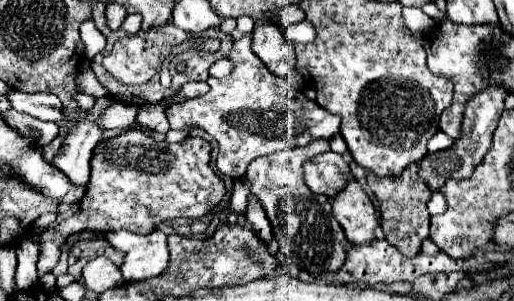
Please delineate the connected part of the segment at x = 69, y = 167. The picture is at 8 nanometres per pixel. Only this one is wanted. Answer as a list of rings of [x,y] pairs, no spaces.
[[[108,97],[96,99],[94,109],[84,111],[86,117],[80,119],[76,125],[72,125],[70,135],[64,141],[62,153],[58,153],[58,157],[54,159],[56,169],[64,171],[76,185],[88,185],[90,157],[92,157],[96,143],[100,141],[100,137],[104,133],[96,125],[96,119],[108,105],[112,105],[112,99],[108,99]]]

